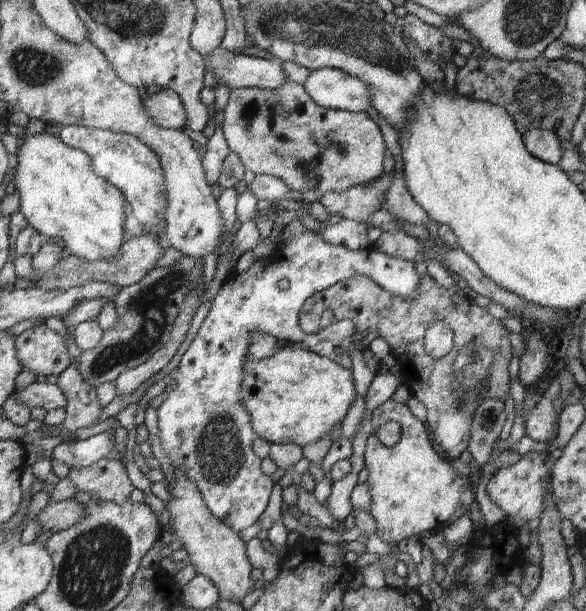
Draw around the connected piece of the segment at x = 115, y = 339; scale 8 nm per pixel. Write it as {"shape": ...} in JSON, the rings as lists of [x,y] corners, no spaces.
{"shape":[[[185,255],[177,264],[153,269],[139,282],[114,294],[117,320],[113,328],[104,330],[97,346],[83,352],[75,363],[84,382],[91,388],[101,388],[105,383],[115,382],[124,370],[135,368],[151,358],[167,342],[184,296],[198,285],[201,277],[203,262],[197,263],[194,257]]]}

